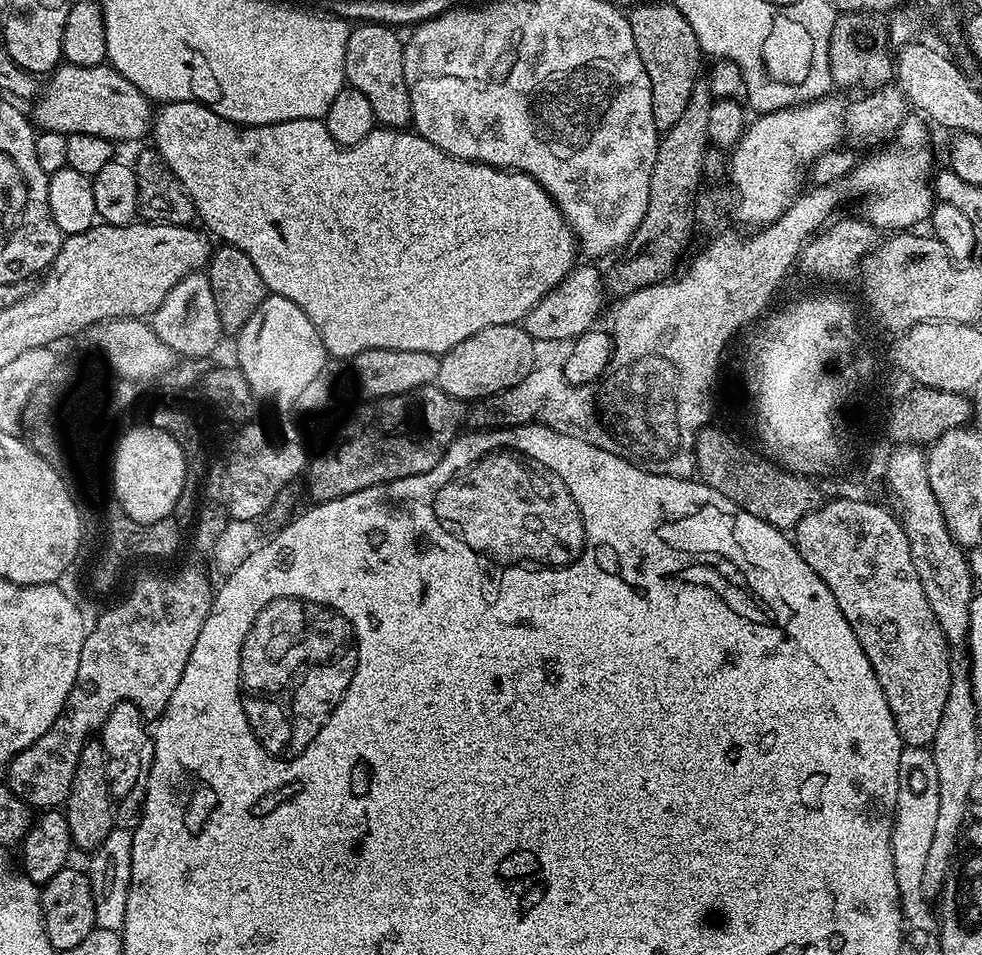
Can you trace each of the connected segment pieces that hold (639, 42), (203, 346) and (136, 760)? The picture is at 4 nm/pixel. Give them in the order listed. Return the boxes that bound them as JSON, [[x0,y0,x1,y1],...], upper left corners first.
[[627,3,701,134],[150,271,222,358],[98,702,154,826]]

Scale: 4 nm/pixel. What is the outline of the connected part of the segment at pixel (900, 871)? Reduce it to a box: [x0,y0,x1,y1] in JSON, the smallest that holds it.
[892,788,938,917]

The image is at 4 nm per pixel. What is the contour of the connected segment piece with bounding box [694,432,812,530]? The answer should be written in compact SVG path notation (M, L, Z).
M708 432L694 457L699 473L708 475L703 483L733 500L739 508L754 514L754 518L762 518L770 526L781 530L795 529L797 522L812 511L812 487L809 484L784 475L771 464L764 465L759 456L748 452L743 445L735 444L730 436Z

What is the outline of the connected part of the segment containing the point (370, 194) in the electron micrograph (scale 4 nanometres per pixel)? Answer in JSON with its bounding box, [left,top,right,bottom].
[150,100,578,358]

